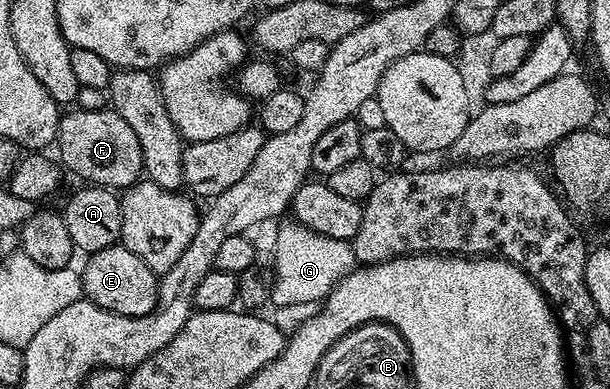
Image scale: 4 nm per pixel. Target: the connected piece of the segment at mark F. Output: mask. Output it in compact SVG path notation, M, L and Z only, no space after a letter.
M71 109L68 114L66 111L60 117L54 141L54 145L59 146L58 161L68 175L76 174L77 177L84 178L84 183L105 186L116 192L126 191L128 186L135 185L144 177L141 144L137 144L133 128L121 120L116 110Z

